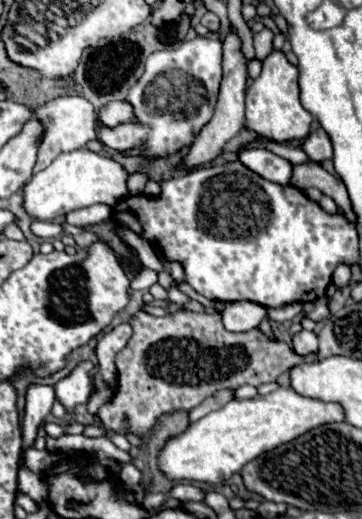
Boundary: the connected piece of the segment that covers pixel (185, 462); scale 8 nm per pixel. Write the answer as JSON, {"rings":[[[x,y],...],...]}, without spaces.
{"rings":[[[280,387],[268,395],[256,395],[246,401],[234,399],[222,409],[208,413],[190,425],[180,437],[170,439],[160,453],[158,463],[170,479],[220,483],[220,475],[228,479],[238,473],[244,463],[256,459],[258,455],[272,451],[282,443],[294,441],[320,425],[342,421],[346,421],[346,413],[340,403],[308,399],[292,391],[292,387]]]}

